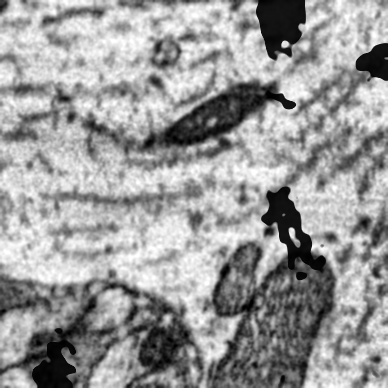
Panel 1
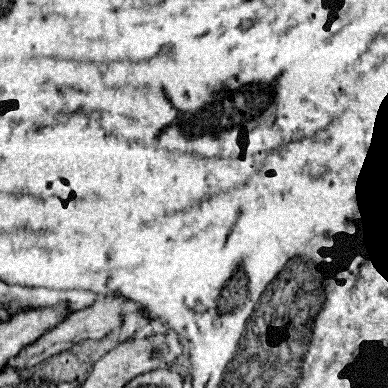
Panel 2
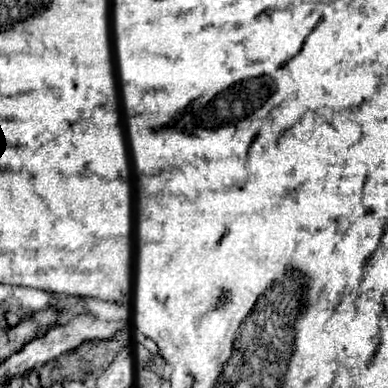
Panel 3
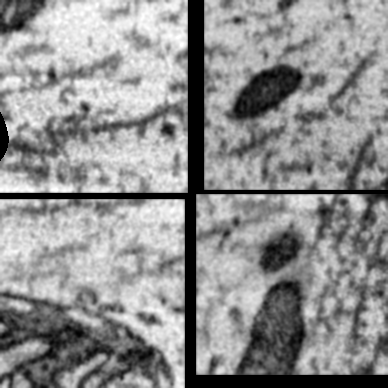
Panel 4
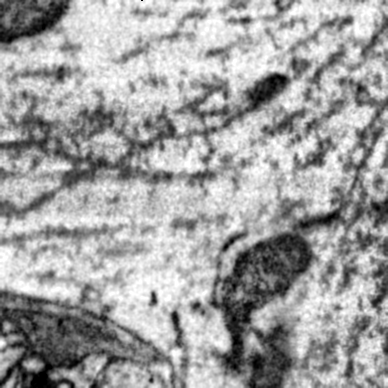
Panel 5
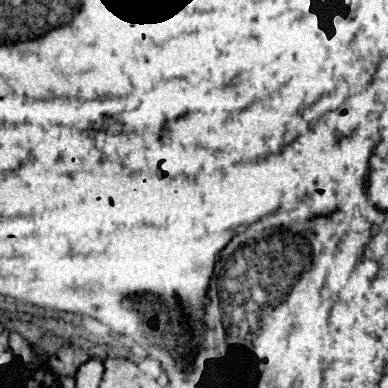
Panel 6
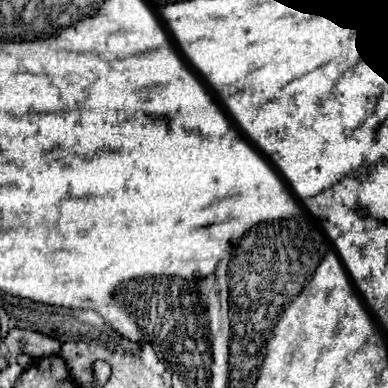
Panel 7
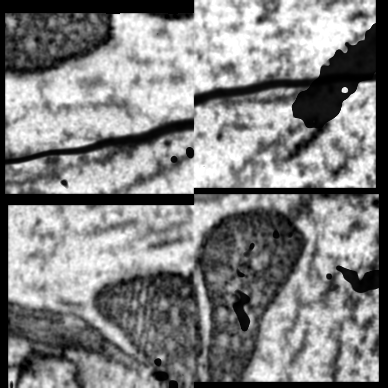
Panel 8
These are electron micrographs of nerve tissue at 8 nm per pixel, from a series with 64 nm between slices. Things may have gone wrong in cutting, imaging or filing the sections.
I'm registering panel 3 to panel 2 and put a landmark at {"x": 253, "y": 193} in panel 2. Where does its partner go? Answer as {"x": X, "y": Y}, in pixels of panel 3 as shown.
{"x": 244, "y": 193}

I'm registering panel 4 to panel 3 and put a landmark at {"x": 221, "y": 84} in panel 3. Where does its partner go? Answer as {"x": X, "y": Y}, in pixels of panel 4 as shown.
{"x": 242, "y": 80}

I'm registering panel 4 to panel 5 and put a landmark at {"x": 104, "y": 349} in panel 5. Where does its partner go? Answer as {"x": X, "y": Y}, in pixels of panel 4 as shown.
{"x": 94, "y": 353}

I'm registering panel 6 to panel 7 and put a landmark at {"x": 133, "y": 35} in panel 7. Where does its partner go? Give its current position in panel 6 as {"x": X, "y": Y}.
{"x": 120, "y": 45}

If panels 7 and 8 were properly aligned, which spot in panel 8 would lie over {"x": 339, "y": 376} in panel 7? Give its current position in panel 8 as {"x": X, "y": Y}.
{"x": 313, "y": 377}

